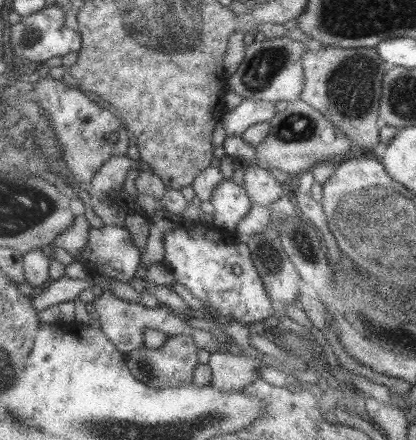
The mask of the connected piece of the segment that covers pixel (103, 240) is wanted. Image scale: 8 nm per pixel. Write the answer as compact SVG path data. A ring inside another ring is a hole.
M103 225L101 228L88 228L85 246L75 254L73 260L85 260L95 268L106 268L103 274L127 283L137 270L140 253L124 226Z

